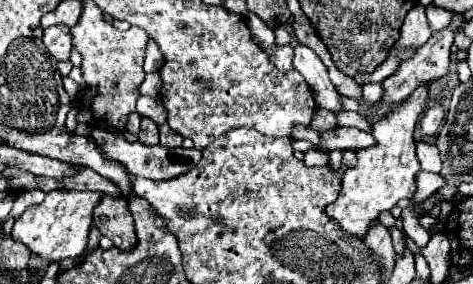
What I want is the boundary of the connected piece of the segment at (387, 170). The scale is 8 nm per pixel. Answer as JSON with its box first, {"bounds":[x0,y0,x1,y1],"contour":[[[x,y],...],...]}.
{"bounds":[325,86,427,240],"contour":[[[421,86],[401,106],[397,106],[393,114],[373,124],[371,134],[377,138],[379,144],[357,152],[357,166],[347,168],[337,200],[325,208],[325,214],[339,222],[339,228],[345,236],[365,240],[369,228],[379,220],[381,212],[391,210],[393,206],[397,206],[399,200],[411,198],[415,194],[415,174],[421,170],[421,166],[415,154],[413,130],[425,110],[425,104],[427,86]]]}

